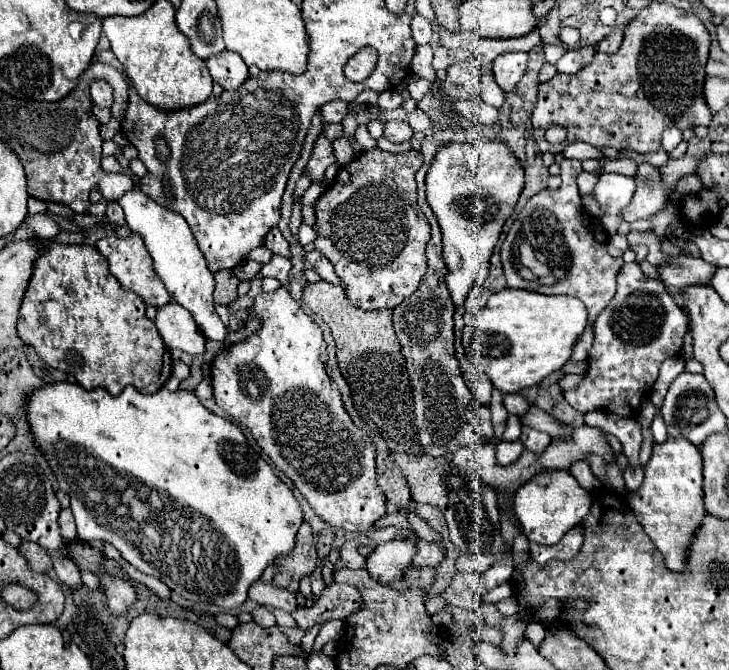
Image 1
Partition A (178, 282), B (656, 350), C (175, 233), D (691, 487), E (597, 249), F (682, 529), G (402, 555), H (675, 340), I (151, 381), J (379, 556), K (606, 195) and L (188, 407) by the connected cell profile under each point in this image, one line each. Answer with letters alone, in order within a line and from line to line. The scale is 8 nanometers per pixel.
A C
B H
D F
E
G J
I
K
L

